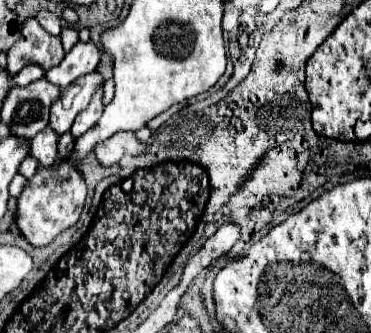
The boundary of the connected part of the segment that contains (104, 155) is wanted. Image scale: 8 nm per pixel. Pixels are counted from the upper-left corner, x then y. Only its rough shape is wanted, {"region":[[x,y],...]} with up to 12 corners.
{"region":[[117,131],[95,149],[105,167],[123,155],[145,155],[135,131]]}

